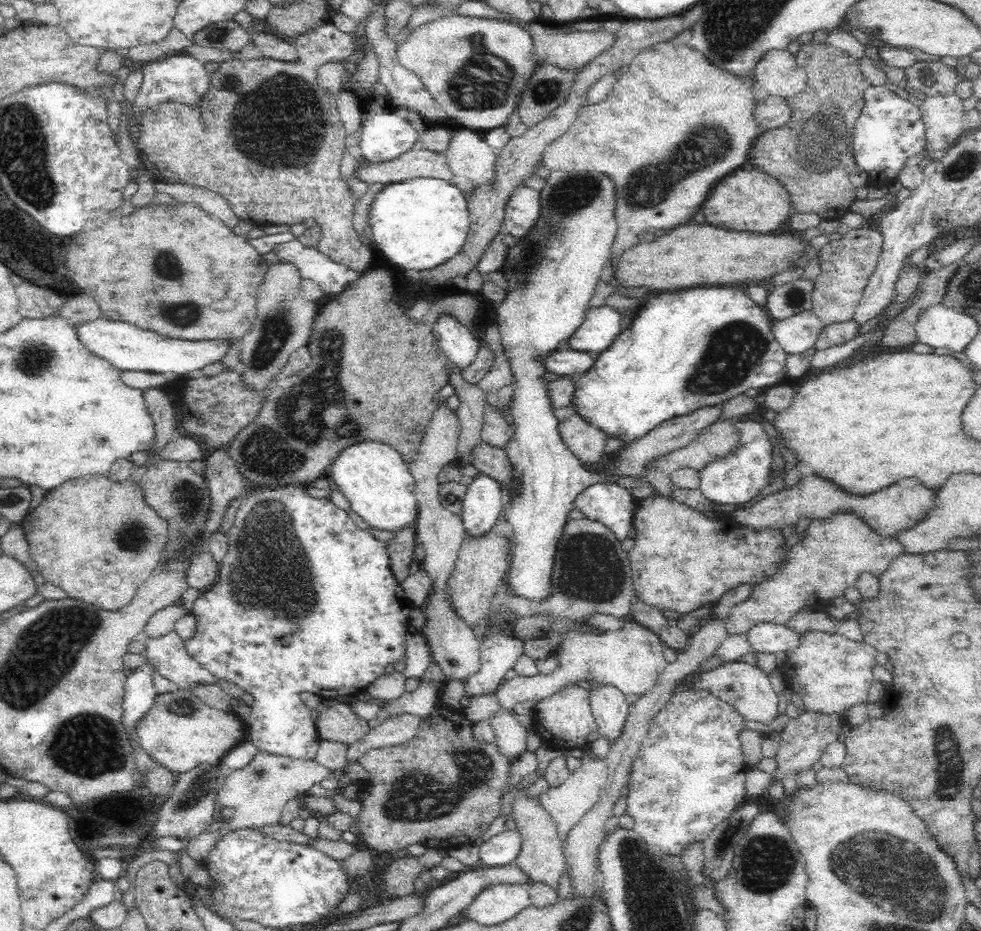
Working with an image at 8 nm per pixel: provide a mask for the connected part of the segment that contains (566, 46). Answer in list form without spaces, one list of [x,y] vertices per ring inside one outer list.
[[[602,16],[596,18],[596,23],[599,24],[599,28],[592,31],[572,31],[564,32],[560,31],[556,26],[544,26],[541,20],[533,21],[530,25],[530,33],[534,37],[535,53],[537,54],[537,60],[539,64],[545,62],[555,62],[564,68],[574,68],[574,66],[584,66],[590,62],[593,58],[600,56],[605,50],[611,48],[616,44],[618,40],[618,34],[610,32],[604,28],[604,22],[610,17]]]

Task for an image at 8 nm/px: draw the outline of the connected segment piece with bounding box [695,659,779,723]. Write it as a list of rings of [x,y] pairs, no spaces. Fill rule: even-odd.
[[[738,659],[726,663],[722,662],[722,664],[718,664],[714,668],[700,672],[697,675],[695,688],[707,686],[720,698],[733,704],[746,720],[770,723],[779,716],[777,711],[778,696],[772,689],[768,674],[764,673],[758,665],[754,666],[754,664],[748,664],[748,662],[742,662],[742,660]]]

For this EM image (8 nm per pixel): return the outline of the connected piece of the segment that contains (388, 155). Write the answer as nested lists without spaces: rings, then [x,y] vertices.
[[[388,108],[380,114],[372,114],[359,127],[363,159],[384,162],[410,150],[419,134],[412,122],[401,118]]]

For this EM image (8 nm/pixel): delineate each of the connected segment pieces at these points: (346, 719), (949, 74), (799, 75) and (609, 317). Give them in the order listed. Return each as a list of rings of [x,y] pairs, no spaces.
[[[339,702],[334,706],[320,705],[315,718],[319,736],[338,742],[355,743],[363,738],[370,726],[368,720],[358,716],[348,702]]]
[[[916,61],[905,69],[905,85],[912,90],[924,92],[928,97],[954,93],[958,69],[946,66],[941,61]]]
[[[787,48],[766,50],[754,66],[753,72],[763,94],[789,97],[806,86],[805,70]]]
[[[609,306],[588,307],[584,322],[569,340],[567,347],[601,353],[622,332],[620,315]]]

